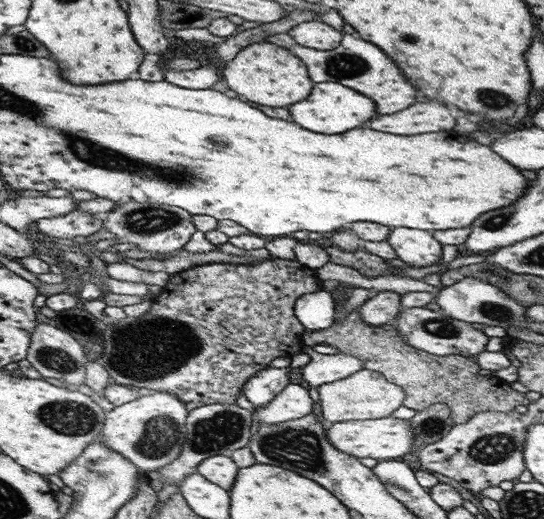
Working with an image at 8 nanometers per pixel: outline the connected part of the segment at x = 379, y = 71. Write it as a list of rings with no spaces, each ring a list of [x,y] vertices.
[[[288,33],[269,35],[266,41],[293,50],[308,66],[314,83],[339,81],[340,84],[349,85],[351,89],[359,89],[359,93],[367,93],[367,97],[371,97],[379,105],[381,115],[403,111],[415,103],[417,89],[403,77],[401,69],[377,45],[357,39],[355,34],[343,33],[340,46],[331,51],[319,51],[299,45]]]

